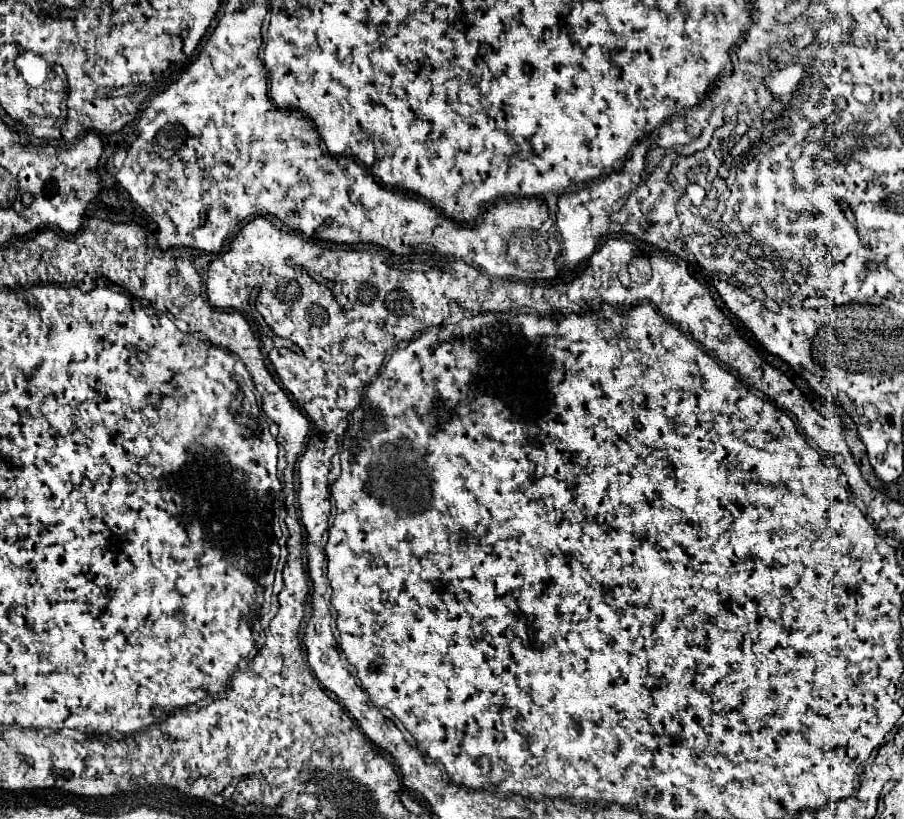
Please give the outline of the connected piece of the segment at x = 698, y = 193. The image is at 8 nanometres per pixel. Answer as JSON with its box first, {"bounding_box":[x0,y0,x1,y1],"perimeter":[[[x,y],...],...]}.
{"bounding_box":[684,184,706,206],"perimeter":[[[689,184],[685,189],[684,189],[684,195],[689,198],[693,206],[699,206],[705,195],[706,192],[704,188],[697,184]]]}

